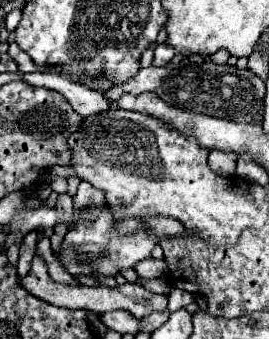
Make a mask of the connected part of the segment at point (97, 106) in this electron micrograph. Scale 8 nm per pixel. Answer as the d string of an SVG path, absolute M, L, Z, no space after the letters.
M28 73L28 75L24 75L24 81L34 83L34 85L46 85L46 89L60 91L66 97L66 101L72 105L72 109L82 117L108 111L108 107L110 107L110 101L104 97L102 91L88 89L86 85L60 77L58 73L54 73L54 75Z

